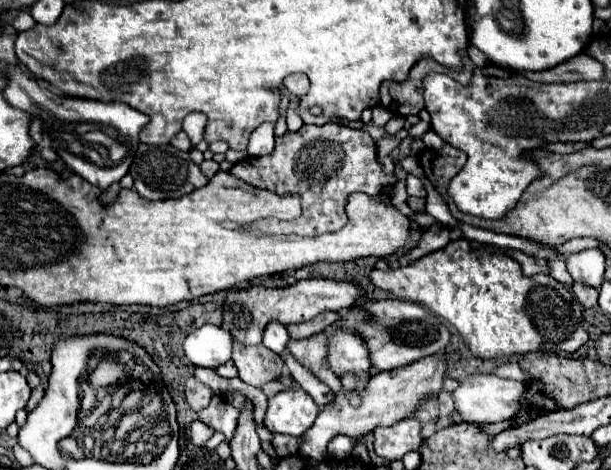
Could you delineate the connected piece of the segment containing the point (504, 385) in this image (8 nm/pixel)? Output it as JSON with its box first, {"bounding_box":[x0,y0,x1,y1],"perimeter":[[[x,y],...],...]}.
{"bounding_box":[453,375,525,423],"perimeter":[[[473,375],[463,379],[459,387],[453,391],[455,411],[469,423],[497,423],[513,419],[521,409],[523,393],[525,393],[525,383],[501,379],[497,375]]]}

